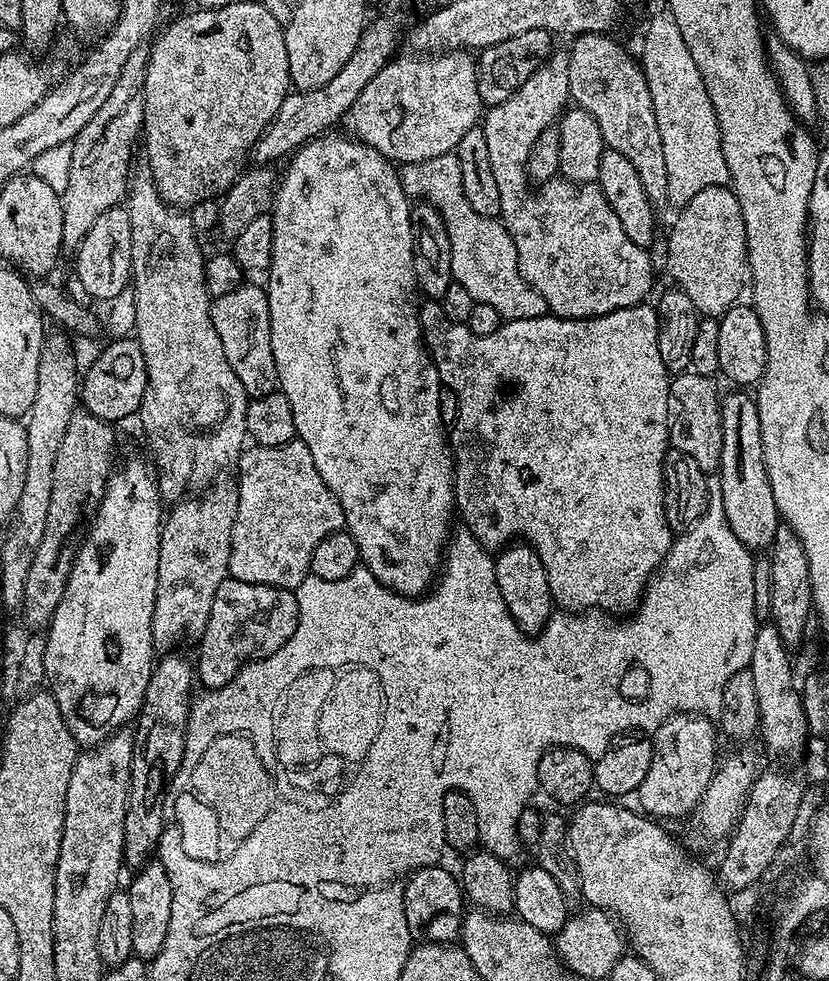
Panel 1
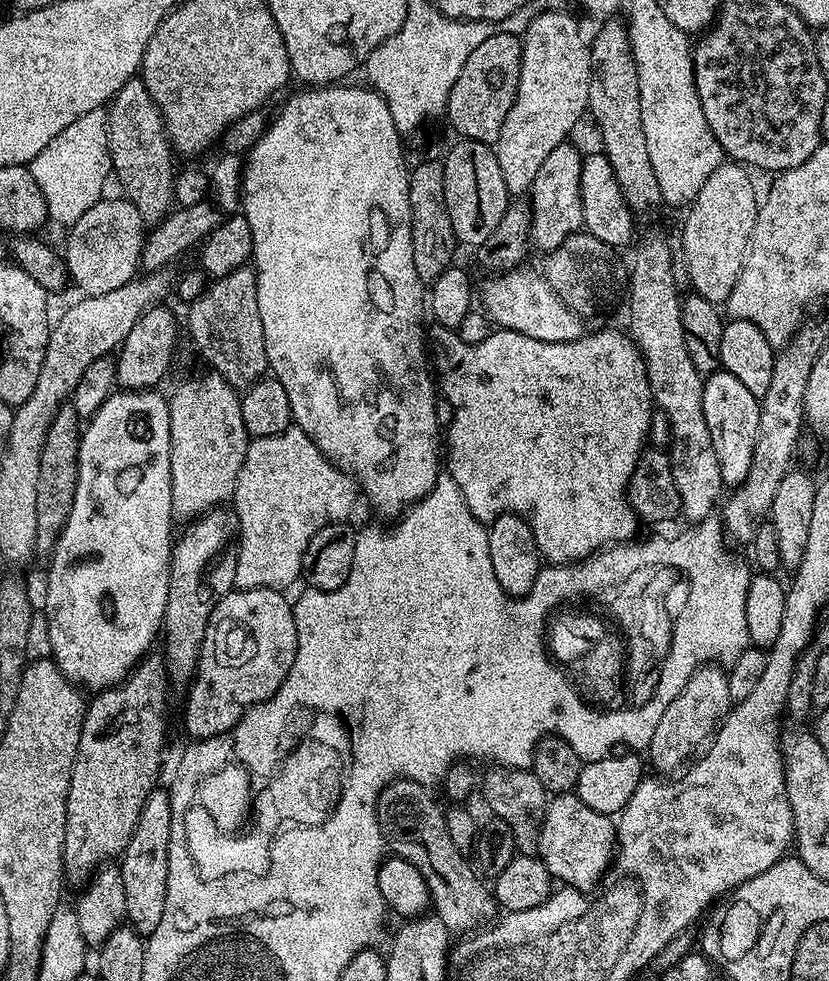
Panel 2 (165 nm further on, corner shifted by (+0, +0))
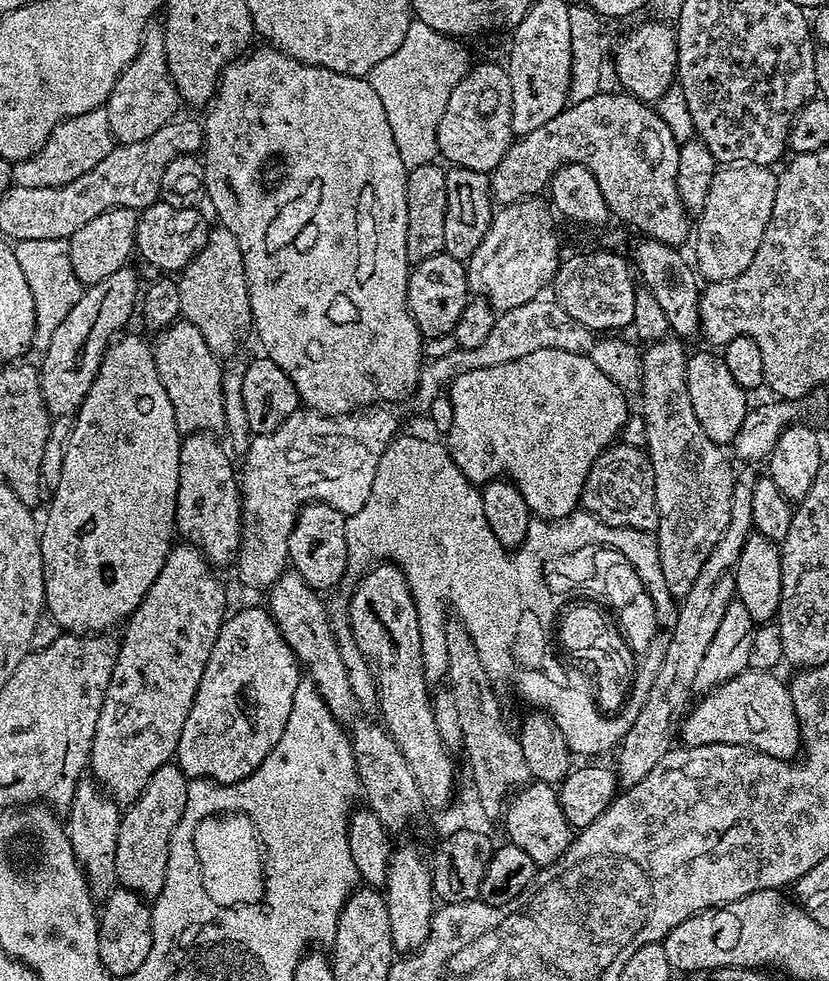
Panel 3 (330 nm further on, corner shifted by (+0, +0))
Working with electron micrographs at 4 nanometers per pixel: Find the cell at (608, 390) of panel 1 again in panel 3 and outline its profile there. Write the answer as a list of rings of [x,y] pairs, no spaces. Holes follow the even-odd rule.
[[[549,348],[534,350],[534,354],[526,354],[526,358],[514,358],[514,362],[502,362],[502,366],[486,366],[478,370],[460,372],[450,382],[446,395],[450,398],[454,410],[454,422],[446,430],[446,436],[448,436],[446,447],[448,453],[454,458],[458,470],[462,470],[462,474],[466,474],[468,481],[477,486],[483,486],[489,480],[501,478],[511,480],[522,494],[522,498],[526,498],[526,506],[531,510],[533,517],[542,520],[561,520],[562,517],[571,516],[573,512],[577,511],[584,495],[584,483],[594,466],[594,462],[604,453],[604,449],[609,447],[623,433],[624,424],[630,415],[629,397],[624,389],[619,388],[593,362],[591,355],[583,352],[550,350]]]

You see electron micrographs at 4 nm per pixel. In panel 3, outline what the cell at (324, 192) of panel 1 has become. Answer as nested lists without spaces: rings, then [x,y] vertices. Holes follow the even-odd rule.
[[[263,47],[233,60],[224,69],[216,94],[207,105],[208,113],[202,117],[206,200],[216,207],[216,216],[220,219],[217,221],[234,234],[242,250],[254,336],[264,347],[261,348],[263,355],[286,370],[286,378],[294,382],[294,390],[298,390],[300,403],[305,409],[320,412],[323,416],[346,416],[373,406],[396,406],[399,400],[415,393],[425,355],[424,340],[408,309],[410,265],[406,254],[406,182],[409,169],[405,168],[398,154],[398,146],[394,146],[386,106],[382,106],[367,79],[303,64],[274,47]]]

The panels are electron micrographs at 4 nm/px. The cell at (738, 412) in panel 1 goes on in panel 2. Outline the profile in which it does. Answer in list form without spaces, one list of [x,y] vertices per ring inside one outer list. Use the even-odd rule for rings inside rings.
[[[717,370],[705,379],[702,390],[702,414],[706,414],[706,426],[710,426],[710,438],[714,442],[714,454],[718,454],[718,466],[722,470],[725,485],[741,484],[750,474],[750,458],[754,458],[754,442],[758,438],[760,402],[750,394],[734,374]]]

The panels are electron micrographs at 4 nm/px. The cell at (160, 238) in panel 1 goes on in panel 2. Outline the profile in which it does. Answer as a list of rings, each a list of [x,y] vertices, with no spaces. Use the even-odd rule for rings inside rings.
[[[143,79],[127,80],[112,97],[106,108],[108,114],[108,149],[112,159],[112,172],[124,187],[123,195],[138,210],[145,225],[155,226],[173,211],[173,149],[164,130],[164,119],[160,117],[150,90],[146,90]]]

